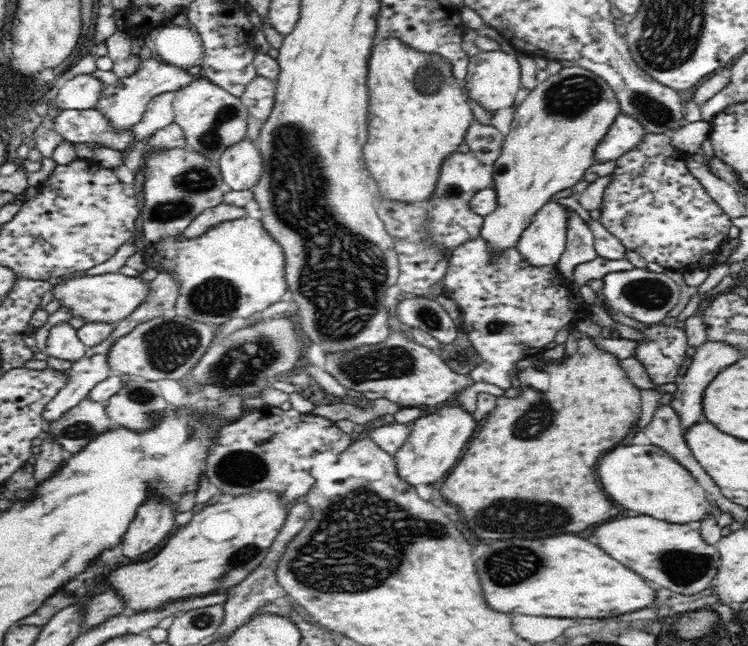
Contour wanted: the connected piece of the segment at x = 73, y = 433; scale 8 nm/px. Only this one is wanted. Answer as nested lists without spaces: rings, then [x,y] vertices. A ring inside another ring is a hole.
[[[86,397],[78,406],[68,410],[64,418],[50,424],[48,433],[62,443],[62,447],[73,455],[86,448],[102,432],[115,427],[108,416],[106,403]]]

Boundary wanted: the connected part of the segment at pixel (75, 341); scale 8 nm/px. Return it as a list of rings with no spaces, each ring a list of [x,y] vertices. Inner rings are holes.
[[[68,321],[52,326],[45,344],[45,356],[77,361],[85,355],[86,345],[78,337],[78,329]]]

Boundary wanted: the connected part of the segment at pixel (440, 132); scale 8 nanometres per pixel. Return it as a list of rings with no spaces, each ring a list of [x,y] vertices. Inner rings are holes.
[[[390,36],[390,38],[380,38],[376,41],[372,55],[368,65],[368,80],[367,86],[369,89],[369,105],[368,105],[368,118],[367,118],[367,135],[363,146],[363,156],[365,164],[369,173],[377,180],[377,185],[380,188],[381,195],[394,200],[408,201],[419,203],[426,200],[428,196],[432,194],[434,185],[436,184],[440,166],[442,162],[456,151],[458,145],[463,142],[464,135],[470,123],[475,119],[474,111],[472,111],[472,105],[468,103],[467,94],[463,89],[462,83],[454,77],[452,73],[452,64],[444,57],[438,54],[431,54],[430,52],[421,52],[416,48],[411,48],[402,39],[396,36]]]

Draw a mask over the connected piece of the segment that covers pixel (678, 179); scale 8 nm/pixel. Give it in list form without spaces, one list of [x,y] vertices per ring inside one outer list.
[[[645,134],[630,152],[620,156],[615,163],[609,175],[611,179],[603,190],[599,223],[628,250],[637,252],[648,262],[657,262],[666,269],[683,272],[692,268],[709,270],[716,262],[720,247],[729,239],[732,218],[708,195],[686,162],[680,160],[670,134]]]

